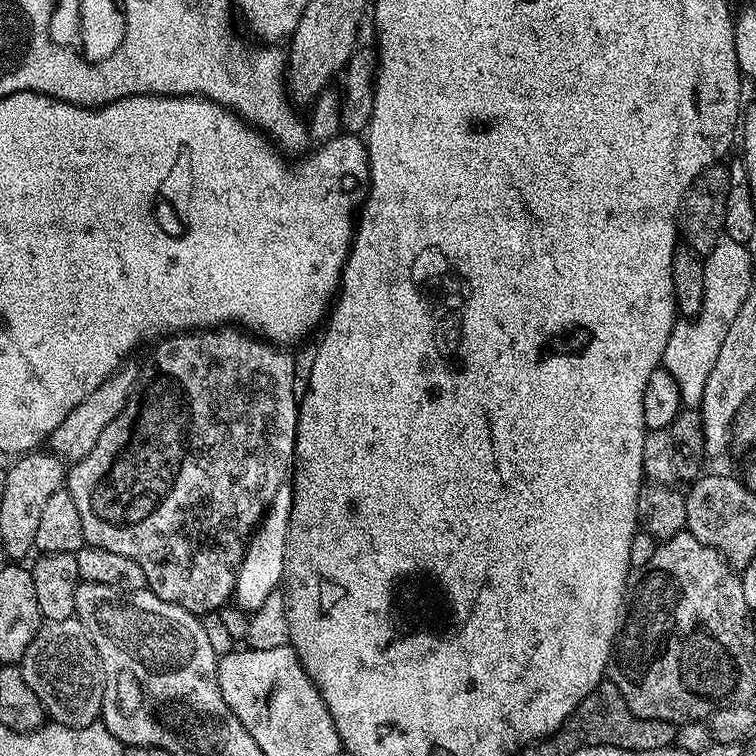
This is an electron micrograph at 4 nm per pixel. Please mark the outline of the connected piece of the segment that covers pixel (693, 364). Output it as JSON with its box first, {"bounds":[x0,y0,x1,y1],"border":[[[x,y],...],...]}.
{"bounds":[662,238,752,409],"border":[[[722,238],[717,241],[712,251],[707,253],[703,261],[703,302],[701,310],[692,319],[677,319],[671,330],[670,340],[667,343],[667,350],[664,352],[662,366],[665,371],[675,378],[679,388],[681,403],[687,408],[699,409],[702,402],[702,391],[705,390],[706,380],[710,371],[713,370],[717,362],[718,353],[722,350],[723,339],[726,338],[727,331],[730,330],[731,323],[737,318],[738,310],[741,309],[742,302],[751,291],[750,270],[752,268],[752,258],[748,252],[749,247],[740,244],[736,240]]]}

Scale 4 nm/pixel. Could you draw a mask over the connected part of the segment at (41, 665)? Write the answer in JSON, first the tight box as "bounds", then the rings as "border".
{"bounds":[18,615,104,728],"border":[[[75,615],[41,623],[18,667],[22,678],[26,678],[26,686],[38,694],[38,702],[42,702],[49,721],[67,728],[81,728],[100,720],[104,668],[86,626]]]}

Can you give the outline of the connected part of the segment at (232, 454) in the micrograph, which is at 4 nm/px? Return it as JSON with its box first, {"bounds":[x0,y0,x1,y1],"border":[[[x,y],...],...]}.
{"bounds":[66,326,298,618],"border":[[[215,326],[203,330],[184,330],[179,334],[165,335],[157,344],[160,345],[149,354],[148,361],[142,366],[139,365],[136,385],[132,387],[132,392],[128,395],[126,406],[122,406],[122,414],[118,414],[118,418],[114,418],[114,422],[110,422],[110,426],[106,426],[106,430],[102,430],[102,438],[98,438],[98,443],[94,445],[94,450],[90,450],[90,454],[86,454],[86,458],[75,461],[67,469],[66,487],[70,498],[74,498],[74,502],[78,506],[78,515],[82,518],[82,534],[84,535],[85,545],[101,548],[102,550],[114,550],[114,554],[126,554],[126,558],[134,558],[134,562],[138,562],[138,566],[142,566],[142,574],[144,575],[147,591],[153,592],[158,598],[162,598],[162,602],[170,602],[174,606],[182,606],[182,610],[193,612],[195,616],[203,618],[209,613],[217,613],[221,607],[227,605],[233,599],[236,590],[236,571],[240,568],[240,563],[244,557],[244,549],[248,547],[248,542],[254,529],[264,519],[264,513],[271,506],[274,494],[278,494],[278,490],[285,487],[286,481],[289,479],[290,469],[293,467],[296,454],[298,379],[291,351],[285,350],[283,347],[277,346],[263,338],[257,338],[255,335],[249,334],[236,326]]]}

